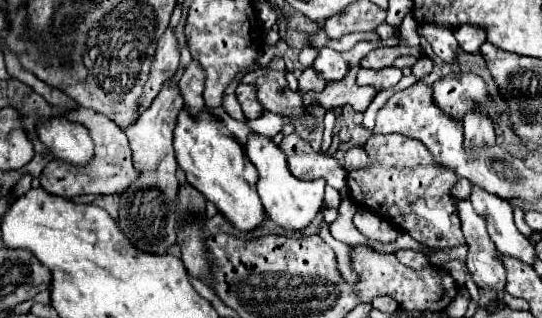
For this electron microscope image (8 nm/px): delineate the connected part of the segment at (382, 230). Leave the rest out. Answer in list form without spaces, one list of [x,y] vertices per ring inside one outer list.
[[[368,213],[368,215],[354,215],[354,225],[356,229],[370,241],[380,241],[380,243],[394,243],[398,229],[392,227],[392,223],[380,215]]]

